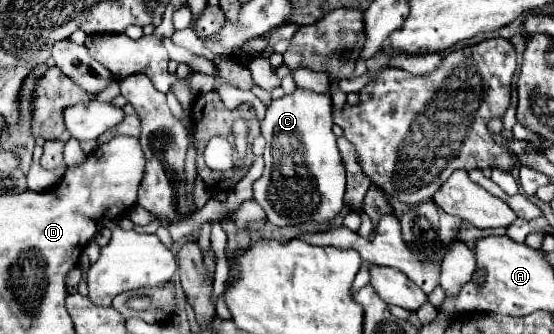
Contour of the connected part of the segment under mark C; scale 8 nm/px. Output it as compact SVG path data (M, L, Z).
M297 87L291 95L275 99L261 121L261 133L267 139L265 171L253 191L267 219L275 227L333 219L343 207L345 165L333 135L331 91L313 93Z

